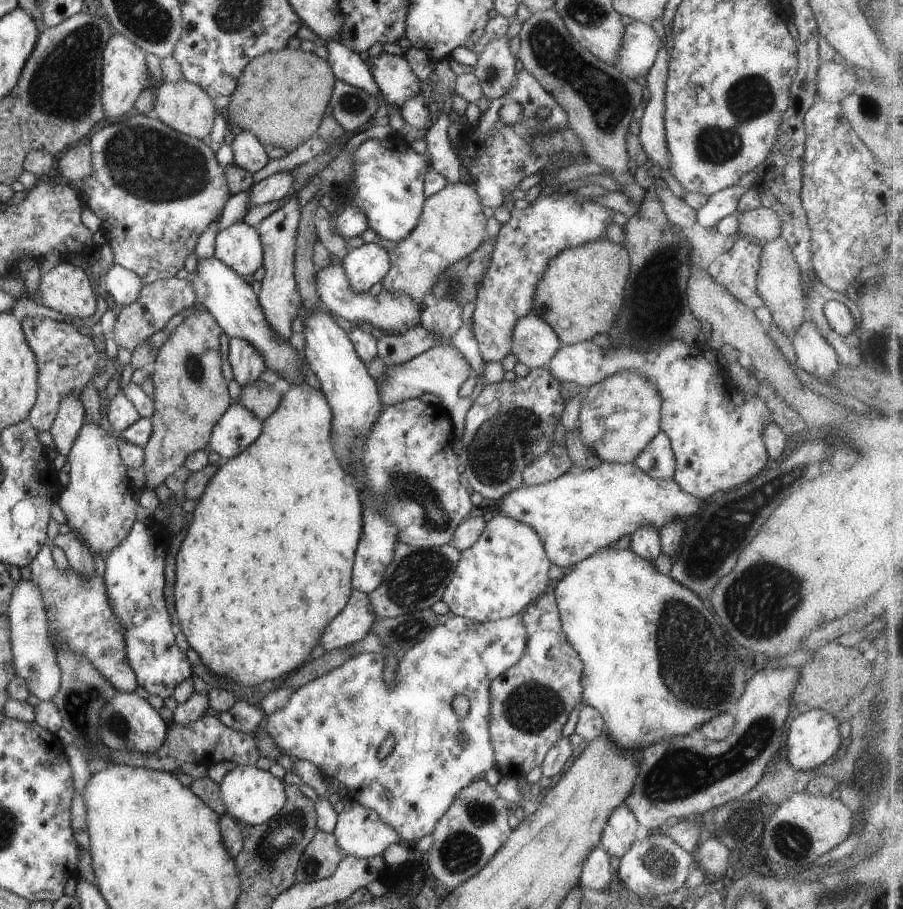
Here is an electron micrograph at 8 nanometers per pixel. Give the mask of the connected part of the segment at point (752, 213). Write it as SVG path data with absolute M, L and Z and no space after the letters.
M767 207L738 213L737 234L758 243L766 243L780 236L780 220L774 210Z

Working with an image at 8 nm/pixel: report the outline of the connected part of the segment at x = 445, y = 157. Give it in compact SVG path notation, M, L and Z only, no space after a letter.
M438 112L435 122L426 130L426 152L429 168L435 169L449 183L457 183L463 173L460 161L447 137L449 119L447 114Z

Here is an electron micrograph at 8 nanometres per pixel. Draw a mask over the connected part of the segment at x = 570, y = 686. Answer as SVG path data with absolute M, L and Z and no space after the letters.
M549 590L548 592L543 593L541 596L538 596L531 604L528 604L528 608L525 613L522 615L522 622L529 629L528 639L523 651L523 654L519 657L519 660L515 664L512 664L505 672L502 672L501 675L496 676L489 683L488 693L489 693L489 720L488 720L488 733L490 736L490 743L493 747L495 768L501 774L501 776L513 776L516 780L517 778L525 778L525 775L535 766L541 766L542 760L544 759L545 753L555 741L561 737L561 729L569 716L569 712L573 710L575 705L580 701L580 696L582 693L582 686L580 683L581 673L582 673L582 662L579 658L575 649L569 644L569 641L564 635L563 629L561 628L560 618L558 615L558 608L556 607L554 594Z

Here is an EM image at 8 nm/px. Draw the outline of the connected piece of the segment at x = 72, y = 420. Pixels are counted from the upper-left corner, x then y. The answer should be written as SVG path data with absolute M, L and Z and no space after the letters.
M65 395L59 403L56 417L48 428L53 448L63 456L69 452L74 438L78 435L84 415L83 402L73 395Z

